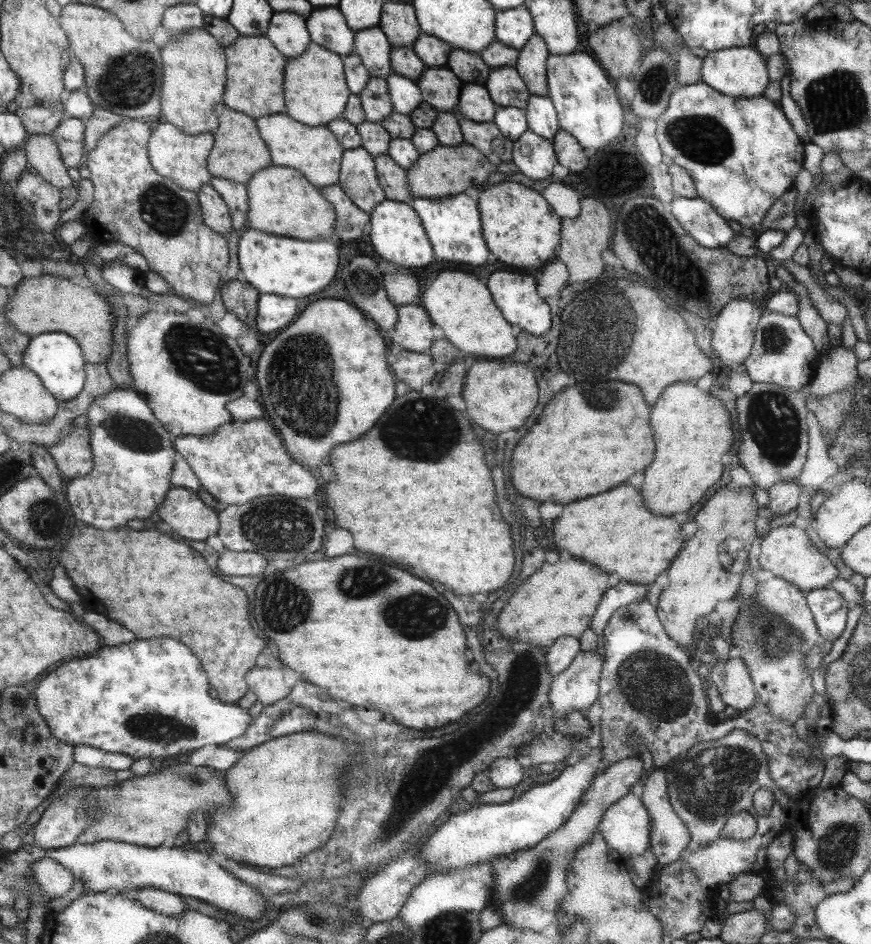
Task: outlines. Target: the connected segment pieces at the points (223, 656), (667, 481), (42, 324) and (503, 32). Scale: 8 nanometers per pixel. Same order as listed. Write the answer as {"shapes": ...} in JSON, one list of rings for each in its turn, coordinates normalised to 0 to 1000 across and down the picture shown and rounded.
{"shapes":[[[[93,552],[86,554],[80,570],[68,582],[65,597],[71,597],[86,618],[99,646],[102,644],[104,648],[114,648],[127,657],[134,657],[137,661],[146,663],[155,676],[160,676],[162,669],[162,678],[192,674],[203,676],[203,680],[212,680],[212,684],[222,684],[220,692],[231,697],[230,701],[246,729],[247,737],[255,745],[268,746],[285,733],[286,727],[281,721],[284,706],[290,706],[293,695],[302,686],[302,680],[284,661],[281,629],[235,604],[235,595],[231,593],[228,585],[222,585],[217,578],[206,576],[177,560],[165,559],[164,564],[153,564],[144,557],[132,561],[114,561]]],[[[798,404],[777,405],[758,417],[750,432],[750,460],[754,485],[750,494],[738,500],[736,524],[743,539],[750,546],[772,548],[789,543],[814,515],[828,504],[828,483],[842,468],[837,440],[827,426],[813,415],[798,410]]],[[[59,291],[26,296],[11,305],[10,320],[5,324],[11,342],[31,356],[42,356],[56,351],[70,351],[87,358],[96,372],[100,385],[123,386],[130,367],[131,333],[119,313],[107,303],[91,304],[77,294],[65,296]]],[[[602,6],[575,11],[569,15],[569,40],[573,46],[597,53],[614,36],[610,13]]]]}

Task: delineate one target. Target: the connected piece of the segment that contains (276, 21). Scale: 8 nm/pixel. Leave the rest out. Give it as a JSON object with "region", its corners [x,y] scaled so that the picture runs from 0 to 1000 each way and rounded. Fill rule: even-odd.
{"region":[[[317,14],[303,37],[324,58],[339,61],[357,47],[352,22],[336,14]]]}

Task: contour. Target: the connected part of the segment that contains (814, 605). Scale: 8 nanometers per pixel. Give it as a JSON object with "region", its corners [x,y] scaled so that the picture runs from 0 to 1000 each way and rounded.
{"region":[[[954,622],[929,626],[925,631],[928,644],[937,665],[946,678],[959,678],[970,663],[970,638]]]}

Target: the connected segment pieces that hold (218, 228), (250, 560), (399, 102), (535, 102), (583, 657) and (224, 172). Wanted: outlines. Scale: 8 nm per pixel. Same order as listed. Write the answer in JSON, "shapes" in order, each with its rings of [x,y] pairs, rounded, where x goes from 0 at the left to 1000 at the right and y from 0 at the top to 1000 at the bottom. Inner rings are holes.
{"shapes":[[[[240,195],[231,197],[225,207],[230,213],[233,234],[251,248],[265,246],[264,225],[261,225],[262,217],[254,210],[254,207],[249,206],[249,202],[245,201]]],[[[258,582],[249,591],[249,604],[261,610],[290,611],[300,608],[307,593],[293,585],[270,585]]],[[[451,76],[443,83],[443,87],[449,101],[450,119],[468,123],[482,112],[486,101],[480,87]]],[[[608,102],[603,113],[606,139],[633,148],[643,136],[642,124],[630,103]]],[[[687,686],[667,689],[646,712],[634,718],[629,739],[638,763],[645,764],[649,755],[669,752],[684,744],[691,699]]],[[[255,108],[247,110],[248,125],[251,133],[242,141],[247,147],[242,161],[238,167],[238,179],[243,189],[258,189],[265,193],[284,195],[290,184],[296,180],[309,177],[312,166],[309,163],[307,153],[299,145],[297,136],[290,125],[276,121],[258,113]]]]}

